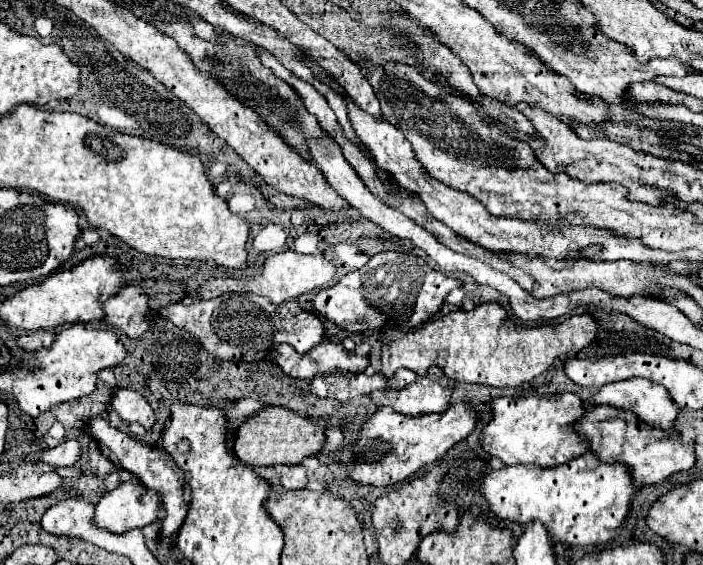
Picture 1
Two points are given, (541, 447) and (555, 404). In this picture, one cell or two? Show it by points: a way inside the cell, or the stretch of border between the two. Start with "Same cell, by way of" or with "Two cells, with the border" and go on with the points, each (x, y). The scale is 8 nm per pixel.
Same cell, by way of (540, 437)

